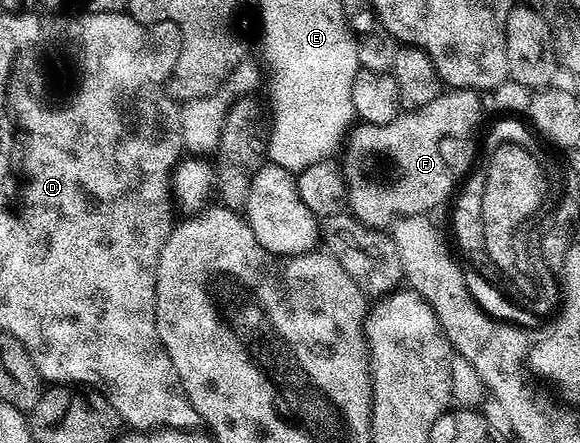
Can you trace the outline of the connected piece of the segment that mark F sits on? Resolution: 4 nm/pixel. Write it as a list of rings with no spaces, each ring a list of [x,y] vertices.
[[[449,89],[442,91],[431,103],[427,103],[427,107],[402,112],[395,119],[391,119],[391,123],[354,124],[348,130],[347,140],[339,157],[341,174],[345,177],[348,212],[358,217],[364,225],[385,231],[398,219],[420,218],[428,214],[425,213],[428,209],[443,204],[445,200],[448,202],[454,196],[462,178],[474,168],[473,156],[477,149],[469,145],[469,140],[481,121],[481,97],[482,94],[476,89]]]

